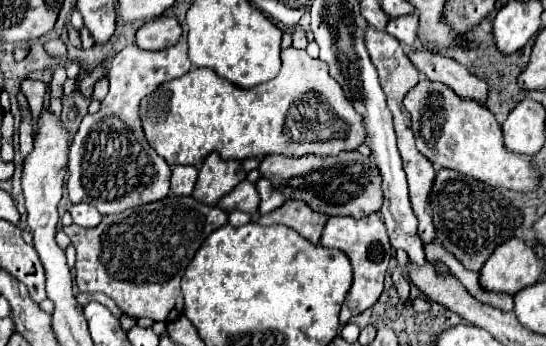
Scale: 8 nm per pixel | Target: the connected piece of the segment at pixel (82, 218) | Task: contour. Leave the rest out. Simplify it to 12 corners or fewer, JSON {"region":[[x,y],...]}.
{"region":[[87,202],[69,208],[73,222],[93,228],[103,216]]}

